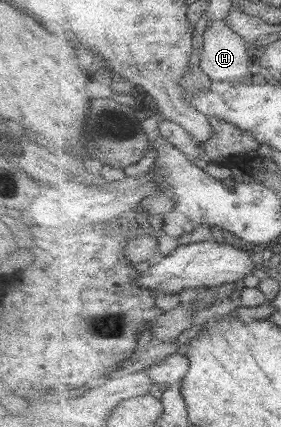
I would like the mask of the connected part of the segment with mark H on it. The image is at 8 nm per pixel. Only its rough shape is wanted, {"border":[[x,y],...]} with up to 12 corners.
{"border":[[209,19],[201,69],[216,82],[247,81],[251,49],[224,19]]}

